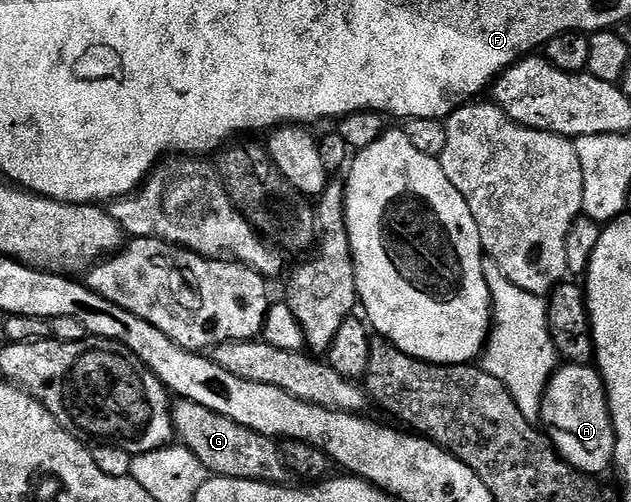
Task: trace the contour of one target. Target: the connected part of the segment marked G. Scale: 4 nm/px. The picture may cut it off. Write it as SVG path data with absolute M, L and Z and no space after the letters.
M177 400L172 407L172 427L175 440L189 449L208 468L209 474L269 483L285 480L284 460L277 442L234 423L234 419L226 419L226 415L206 411L206 407L198 407L198 403Z

